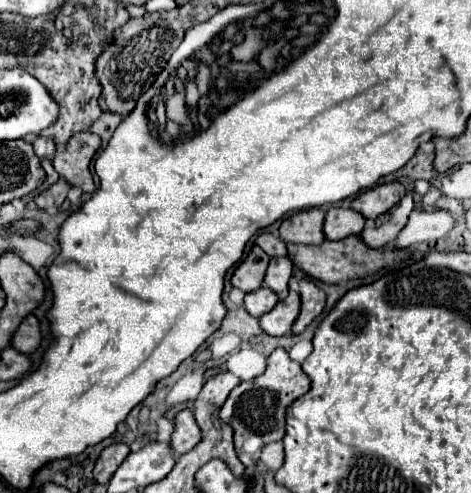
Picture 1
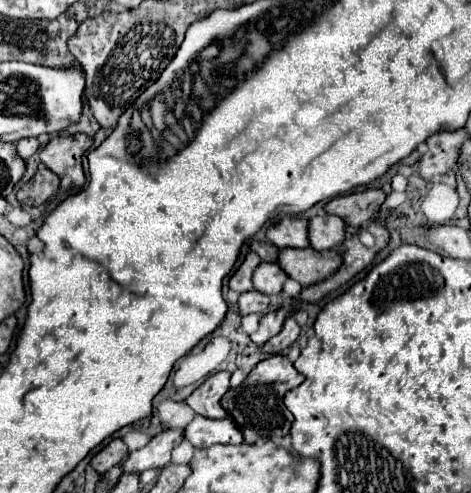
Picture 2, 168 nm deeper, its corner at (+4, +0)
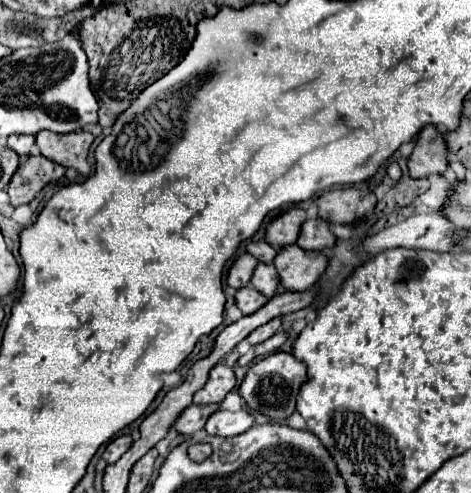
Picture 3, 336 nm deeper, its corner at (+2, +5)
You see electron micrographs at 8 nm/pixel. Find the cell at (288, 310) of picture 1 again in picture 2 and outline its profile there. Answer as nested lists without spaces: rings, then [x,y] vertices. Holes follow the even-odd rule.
[[[286,308],[270,310],[268,314],[264,314],[264,316],[260,318],[260,328],[258,328],[254,334],[250,334],[252,342],[256,342],[258,346],[262,346],[262,344],[268,342],[272,336],[276,336],[276,334],[282,330],[282,326],[284,326],[286,314],[288,314]]]

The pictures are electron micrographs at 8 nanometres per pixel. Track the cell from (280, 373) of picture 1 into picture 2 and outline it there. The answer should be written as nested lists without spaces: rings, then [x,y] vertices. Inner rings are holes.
[[[272,354],[270,358],[258,362],[248,378],[238,386],[230,388],[222,398],[222,408],[232,416],[236,426],[240,426],[246,444],[256,444],[260,438],[280,440],[288,434],[292,424],[292,414],[284,406],[284,394],[304,382],[304,376],[294,368],[294,364],[284,354]]]

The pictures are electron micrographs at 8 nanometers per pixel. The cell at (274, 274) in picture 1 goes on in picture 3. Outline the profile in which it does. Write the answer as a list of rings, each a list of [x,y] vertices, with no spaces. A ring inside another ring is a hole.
[[[258,263],[256,269],[254,269],[254,275],[250,279],[252,287],[260,293],[264,293],[266,297],[274,295],[276,287],[278,287],[278,273],[274,269],[274,265],[266,265],[266,263]]]

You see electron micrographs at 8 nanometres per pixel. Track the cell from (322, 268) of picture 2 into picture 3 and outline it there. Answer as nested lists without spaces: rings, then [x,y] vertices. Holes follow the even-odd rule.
[[[288,245],[278,251],[274,267],[286,291],[308,291],[326,271],[328,259],[320,251],[304,251],[298,245]]]

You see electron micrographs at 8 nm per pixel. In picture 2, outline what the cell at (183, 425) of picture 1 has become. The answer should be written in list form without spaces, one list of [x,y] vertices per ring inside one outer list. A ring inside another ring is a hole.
[[[194,416],[194,420],[184,428],[184,438],[194,448],[208,448],[214,444],[242,444],[242,432],[236,428],[232,418],[210,420],[204,416]]]

